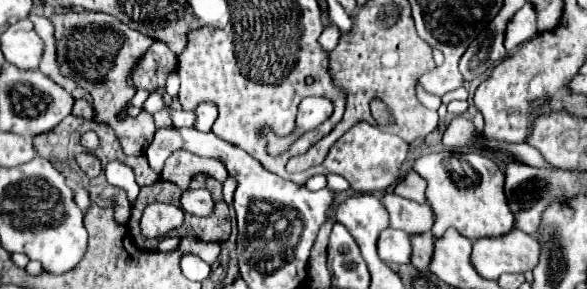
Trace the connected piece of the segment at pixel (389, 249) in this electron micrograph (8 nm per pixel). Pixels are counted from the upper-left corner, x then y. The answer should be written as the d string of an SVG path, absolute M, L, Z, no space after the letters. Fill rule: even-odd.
M385 229L379 237L379 257L385 263L411 263L411 235L397 231L397 229Z

